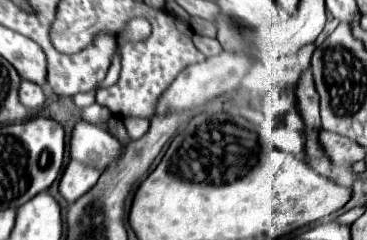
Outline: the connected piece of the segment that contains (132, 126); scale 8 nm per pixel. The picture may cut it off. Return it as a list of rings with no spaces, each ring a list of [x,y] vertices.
[[[123,119],[123,123],[127,125],[127,133],[131,139],[143,137],[149,129],[149,119]]]

